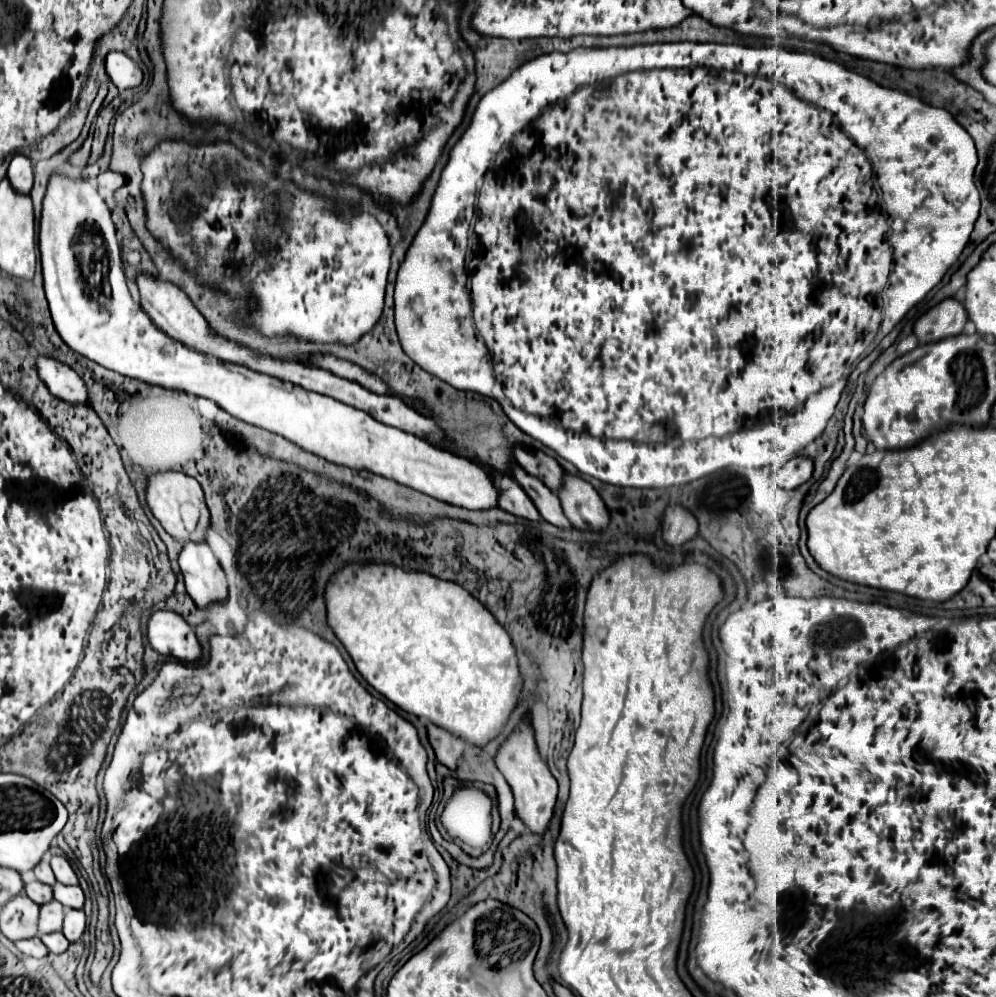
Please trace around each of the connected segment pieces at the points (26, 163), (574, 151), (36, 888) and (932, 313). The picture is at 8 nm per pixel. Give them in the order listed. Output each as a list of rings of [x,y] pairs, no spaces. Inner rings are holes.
[[[16,155],[8,167],[8,179],[12,187],[20,193],[30,193],[32,181],[34,181],[34,171],[32,171],[32,161],[26,155]]]
[[[692,41],[644,43],[644,45],[632,45],[632,47],[604,47],[604,49],[600,49],[600,47],[576,47],[570,53],[554,51],[550,55],[542,55],[542,57],[536,57],[536,59],[524,63],[520,69],[516,69],[516,75],[512,75],[508,81],[504,81],[496,89],[488,91],[480,99],[468,131],[454,145],[454,149],[450,153],[450,161],[446,165],[446,169],[442,171],[436,195],[432,199],[430,213],[428,213],[424,225],[420,227],[420,231],[416,233],[416,237],[414,237],[414,241],[412,241],[408,253],[406,253],[406,259],[398,269],[396,291],[394,291],[396,331],[398,331],[398,337],[400,337],[400,343],[402,343],[402,349],[406,351],[406,355],[412,361],[416,361],[416,365],[420,365],[424,371],[432,373],[434,377],[450,383],[452,387],[456,387],[460,391],[474,391],[474,393],[498,399],[500,407],[508,415],[508,419],[512,419],[516,423],[516,427],[520,427],[526,435],[530,435],[530,437],[538,439],[540,443],[544,443],[546,447],[554,449],[560,457],[564,457],[566,461],[576,465],[580,473],[596,477],[596,479],[600,479],[604,483],[618,485],[618,487],[672,487],[672,485],[690,483],[694,479],[700,479],[704,475],[710,475],[710,473],[720,471],[720,469],[730,467],[730,465],[740,465],[740,467],[784,465],[786,461],[796,457],[808,443],[812,443],[816,437],[822,435],[822,431],[824,431],[828,419],[832,417],[832,413],[836,409],[836,403],[840,401],[840,395],[842,395],[842,391],[846,387],[848,373],[854,369],[856,361],[864,355],[866,347],[870,347],[872,341],[877,346],[901,322],[914,305],[920,303],[926,297],[926,293],[930,289],[934,289],[942,281],[944,273],[956,263],[956,259],[964,251],[966,243],[970,241],[970,233],[974,229],[974,223],[976,223],[978,211],[980,211],[978,189],[974,185],[974,167],[976,167],[976,163],[978,163],[978,157],[976,157],[976,147],[972,143],[972,137],[968,135],[968,131],[964,131],[964,127],[960,127],[960,123],[956,123],[956,119],[952,115],[948,115],[948,111],[938,109],[938,107],[928,107],[920,99],[910,97],[906,93],[880,87],[878,83],[870,81],[868,77],[852,73],[844,65],[822,59],[822,57],[816,57],[812,53],[786,51],[786,49],[778,47],[778,45],[772,45],[772,47],[744,47],[744,45],[692,43]],[[480,179],[482,179],[482,187],[478,191],[478,201],[476,201],[476,185],[478,185]],[[880,189],[906,189],[904,191],[904,197],[906,197],[904,207],[900,207],[900,205],[896,205],[896,209],[890,207],[890,205],[886,207],[886,203],[882,203],[884,199],[880,199]],[[474,203],[476,203],[476,223],[474,223],[474,239],[470,241],[472,243],[472,259],[466,265],[464,259],[466,259],[466,247],[468,247],[468,229],[470,229],[470,221],[474,217]],[[890,211],[892,211],[892,225],[888,225],[888,221],[886,221],[888,219],[886,213],[890,213]],[[480,337],[484,339],[488,349],[484,347]],[[546,419],[552,419],[552,423],[560,423],[560,425],[552,425]],[[756,449],[758,449],[758,463],[752,463],[752,451],[756,451]]]
[[[32,881],[32,883],[26,883],[26,895],[34,901],[34,903],[48,903],[52,901],[52,887],[50,885],[44,885],[40,881]]]
[[[944,299],[916,321],[914,333],[918,335],[920,343],[932,343],[942,337],[962,333],[966,321],[966,309],[958,299]]]

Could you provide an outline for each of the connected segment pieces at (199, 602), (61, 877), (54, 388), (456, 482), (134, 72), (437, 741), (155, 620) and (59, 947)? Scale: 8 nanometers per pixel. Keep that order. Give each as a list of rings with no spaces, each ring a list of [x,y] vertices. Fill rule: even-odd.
[[[188,543],[180,553],[180,571],[186,581],[188,595],[198,609],[220,603],[228,597],[226,575],[206,543]]]
[[[52,857],[50,865],[52,865],[52,871],[60,883],[64,883],[64,885],[78,885],[80,883],[72,863],[66,857]]]
[[[38,355],[36,359],[38,359],[40,379],[44,379],[44,383],[48,385],[52,395],[56,395],[58,399],[62,399],[70,405],[76,405],[76,403],[90,405],[86,383],[80,379],[80,375],[76,375],[76,371],[72,371],[68,365],[56,363],[54,359],[48,359],[48,357]]]
[[[64,171],[50,175],[38,243],[54,325],[60,337],[90,361],[144,383],[206,397],[230,415],[278,433],[332,463],[366,469],[466,509],[498,507],[496,485],[478,463],[384,425],[326,395],[198,353],[160,331],[128,291],[114,221],[90,179],[74,179]]]
[[[112,51],[106,57],[106,73],[110,81],[122,91],[122,89],[132,89],[142,83],[142,71],[140,67],[126,57],[120,51]]]
[[[428,723],[426,729],[428,729],[428,741],[430,741],[430,745],[432,745],[434,753],[436,753],[436,759],[442,765],[454,769],[460,755],[464,753],[466,743],[462,739],[458,739],[456,735],[452,735],[450,731],[446,731],[442,727],[436,727],[432,723]]]
[[[154,611],[148,619],[150,645],[166,657],[174,657],[182,663],[194,663],[202,659],[202,645],[192,625],[174,611]]]
[[[50,933],[50,935],[42,935],[40,937],[42,943],[50,949],[50,953],[64,953],[70,945],[70,941],[62,935],[62,933]]]

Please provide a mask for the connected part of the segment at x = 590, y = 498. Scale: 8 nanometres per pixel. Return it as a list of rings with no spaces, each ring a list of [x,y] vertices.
[[[564,471],[564,483],[556,495],[560,499],[564,515],[574,527],[598,531],[608,525],[610,517],[604,501],[588,481]]]

